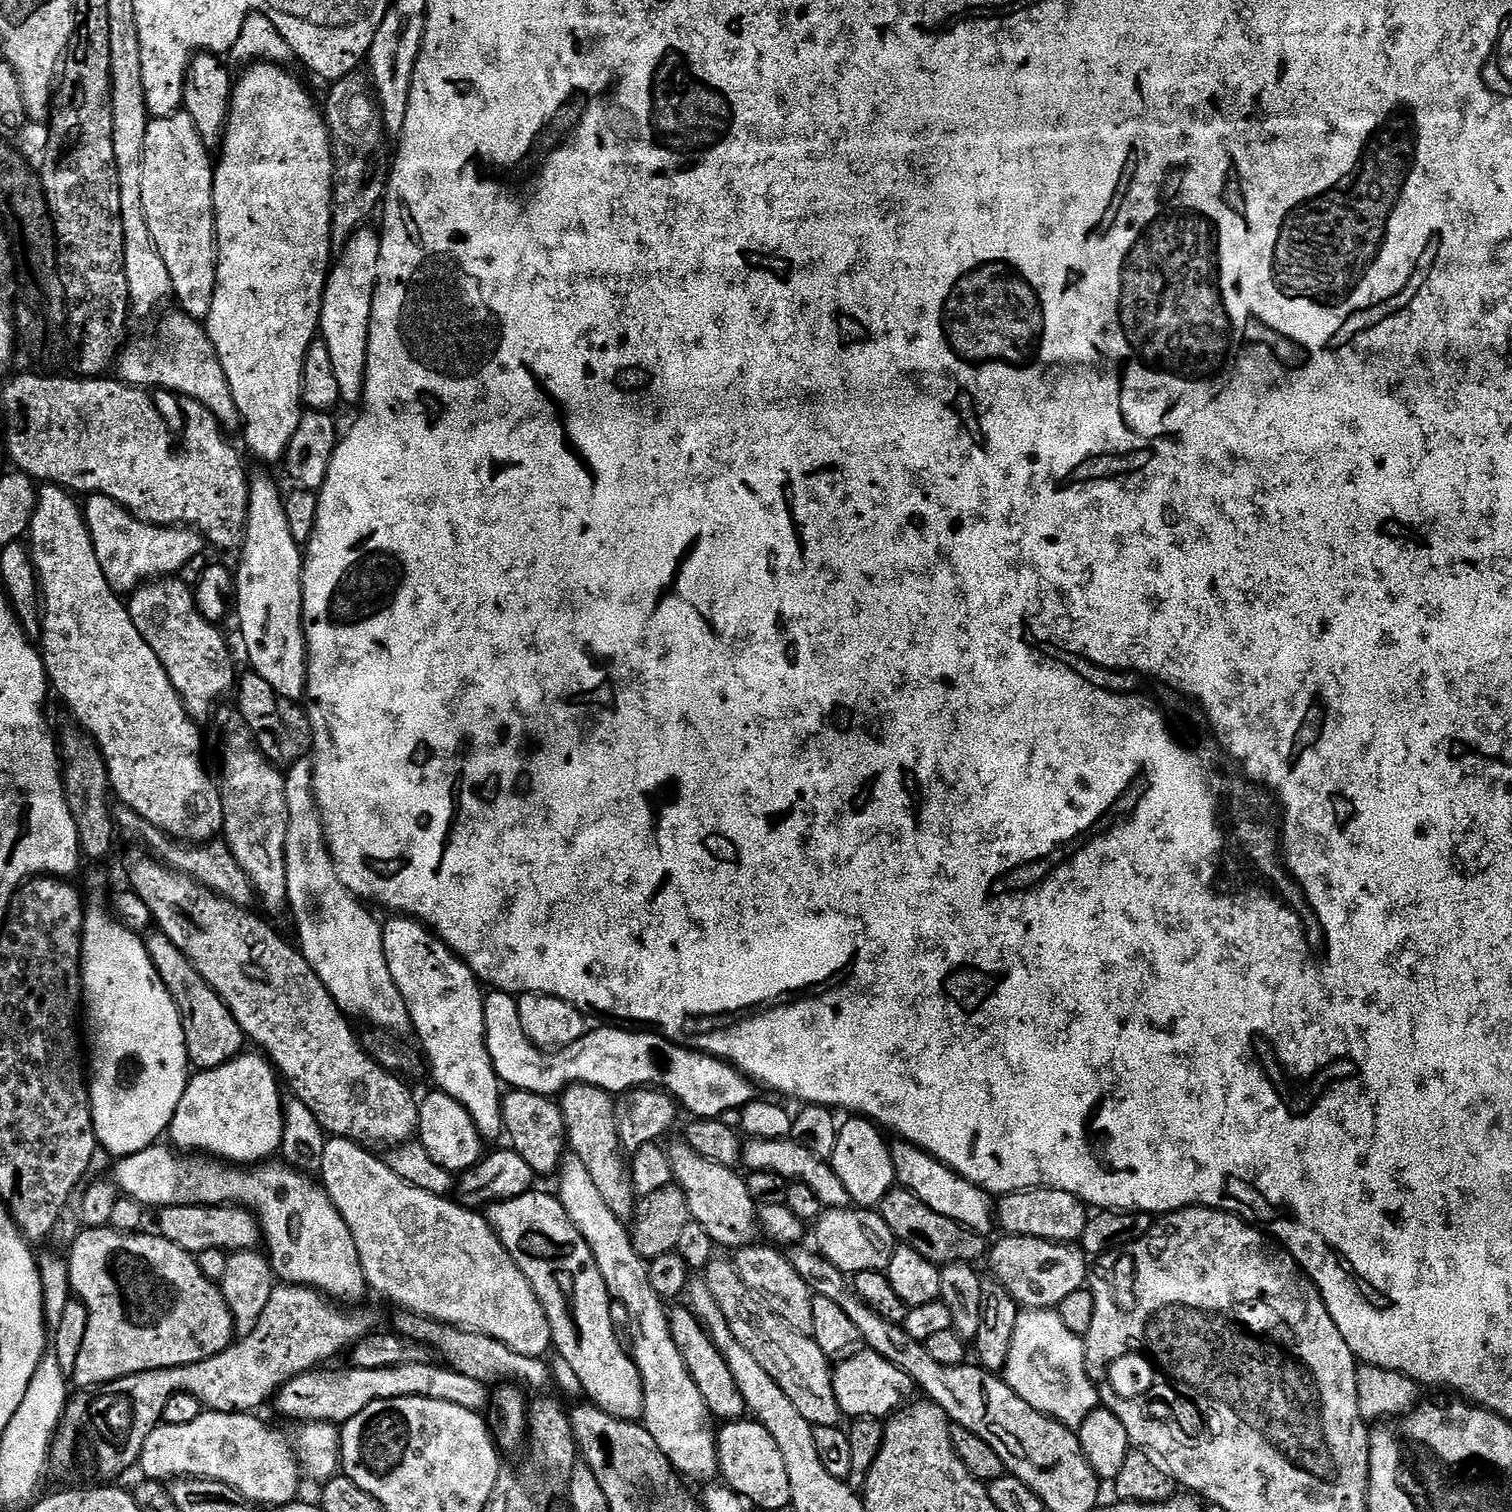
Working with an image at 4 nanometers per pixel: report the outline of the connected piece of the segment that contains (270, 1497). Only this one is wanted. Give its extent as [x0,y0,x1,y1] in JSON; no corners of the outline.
[138,1410,302,1506]

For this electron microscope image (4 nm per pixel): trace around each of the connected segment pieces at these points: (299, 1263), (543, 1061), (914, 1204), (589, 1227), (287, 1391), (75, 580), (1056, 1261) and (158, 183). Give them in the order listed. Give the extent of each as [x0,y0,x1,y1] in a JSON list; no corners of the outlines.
[[114,1146,369,1306],[484,990,757,1120],[878,1186,990,1266],[558,1158,720,1482],[274,1363,490,1426],[26,484,224,845],[986,1234,1090,1309],[142,110,216,321]]

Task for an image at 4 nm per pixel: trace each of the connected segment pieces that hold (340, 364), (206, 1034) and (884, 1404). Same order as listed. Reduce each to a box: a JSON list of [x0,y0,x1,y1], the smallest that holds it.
[[319,226,380,405],[146,930,246,1070],[832,1351,914,1418]]

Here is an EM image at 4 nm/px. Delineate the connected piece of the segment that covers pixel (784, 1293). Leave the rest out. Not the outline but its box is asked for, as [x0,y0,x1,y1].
[735,1244,814,1335]

